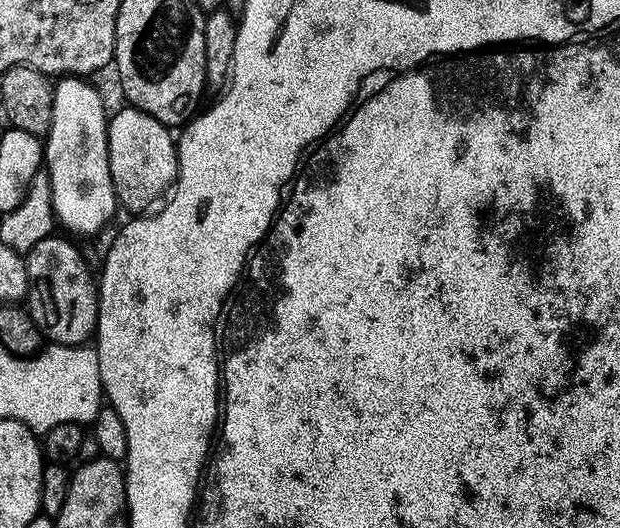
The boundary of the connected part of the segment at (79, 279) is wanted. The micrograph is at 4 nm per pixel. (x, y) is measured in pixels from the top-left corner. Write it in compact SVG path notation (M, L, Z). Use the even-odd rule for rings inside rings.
M57 237L39 240L25 258L29 277L27 309L34 324L50 343L79 346L88 343L97 333L99 286L84 256L67 239Z

